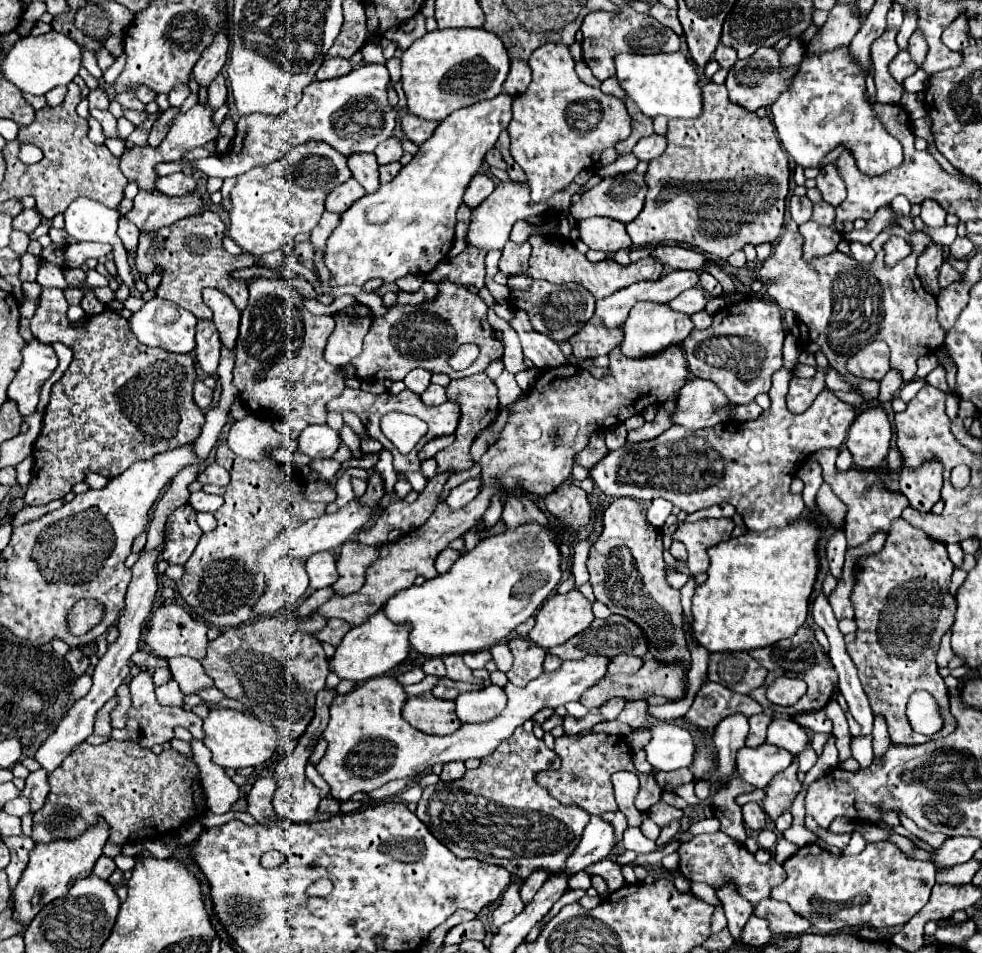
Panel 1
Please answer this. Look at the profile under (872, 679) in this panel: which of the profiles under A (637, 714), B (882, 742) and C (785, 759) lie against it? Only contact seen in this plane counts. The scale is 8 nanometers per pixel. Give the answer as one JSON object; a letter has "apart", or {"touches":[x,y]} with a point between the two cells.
{"A":"apart","B":{"touches":[885,726]},"C":"apart"}

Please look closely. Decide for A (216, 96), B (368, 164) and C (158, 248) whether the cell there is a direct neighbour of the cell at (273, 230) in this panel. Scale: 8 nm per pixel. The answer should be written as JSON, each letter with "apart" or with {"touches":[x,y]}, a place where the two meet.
{"A":"apart","B":{"touches":[348,166]},"C":{"touches":[251,254]}}

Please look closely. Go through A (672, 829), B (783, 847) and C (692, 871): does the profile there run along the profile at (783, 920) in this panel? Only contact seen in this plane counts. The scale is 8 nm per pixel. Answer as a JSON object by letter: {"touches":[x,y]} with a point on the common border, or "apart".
{"A":"apart","B":"apart","C":{"touches":[760,901]}}

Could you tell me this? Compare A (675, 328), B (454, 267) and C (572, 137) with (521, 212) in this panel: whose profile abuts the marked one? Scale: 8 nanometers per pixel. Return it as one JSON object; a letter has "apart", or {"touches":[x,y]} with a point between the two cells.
{"A":"apart","B":{"touches":[477,247]},"C":{"touches":[532,199]}}

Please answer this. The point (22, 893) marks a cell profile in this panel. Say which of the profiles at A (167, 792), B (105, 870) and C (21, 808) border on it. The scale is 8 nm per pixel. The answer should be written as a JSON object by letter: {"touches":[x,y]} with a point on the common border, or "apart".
{"A":{"touches":[82,832]},"B":{"touches":[94,863]},"C":"apart"}

